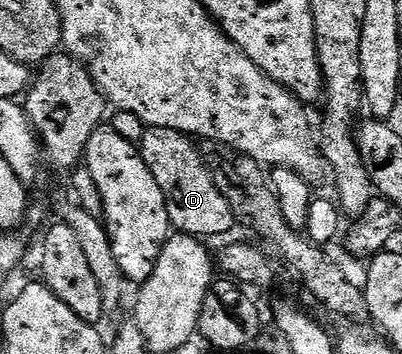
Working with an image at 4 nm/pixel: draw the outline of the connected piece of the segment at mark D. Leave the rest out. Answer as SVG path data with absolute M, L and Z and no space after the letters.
M147 127L140 151L152 178L156 178L166 196L171 225L187 236L222 236L230 227L235 227L234 212L224 193L218 189L218 181L210 173L209 163L194 144L197 143L183 132Z

